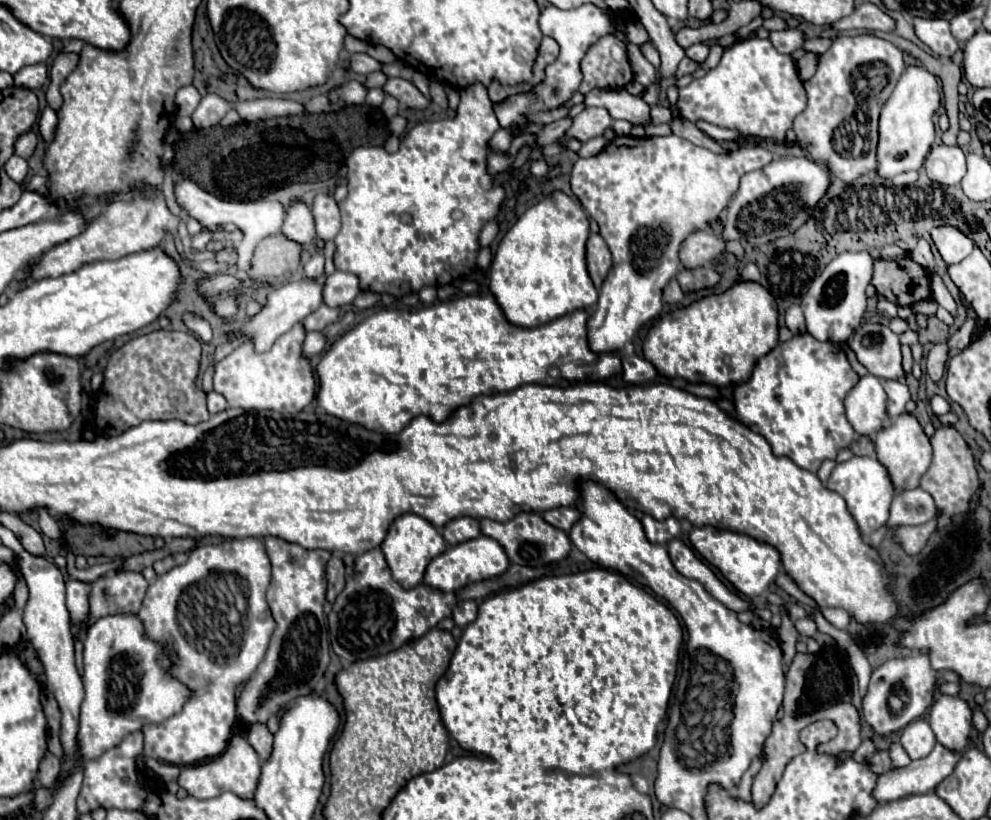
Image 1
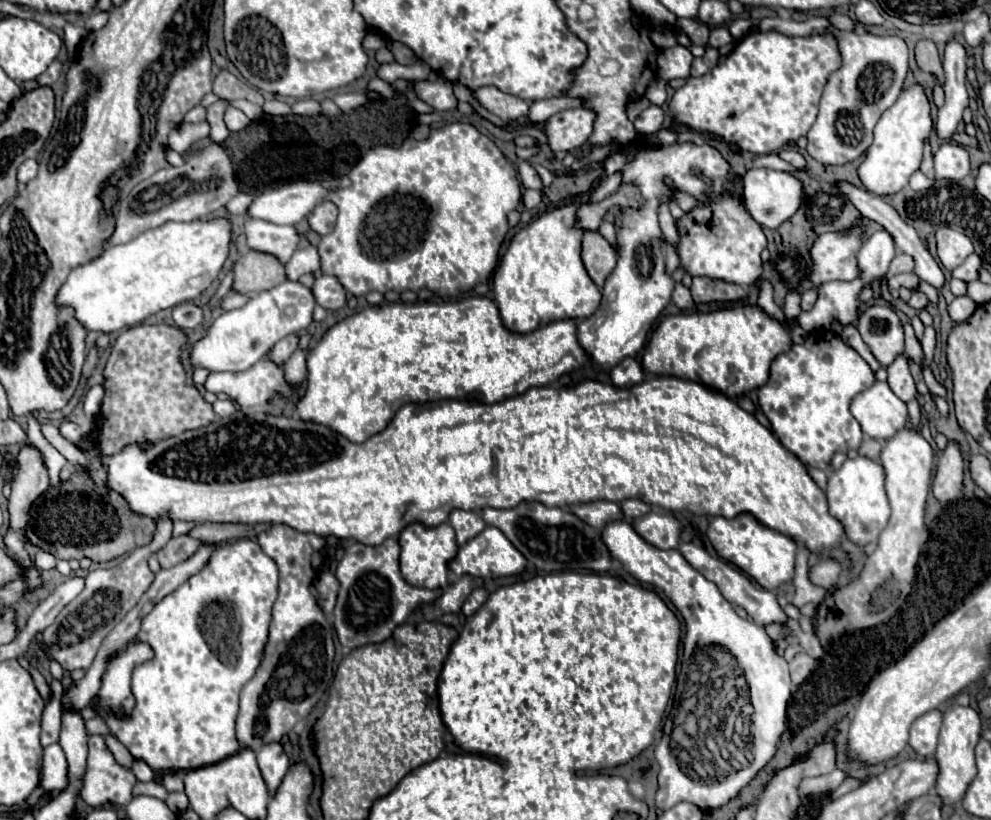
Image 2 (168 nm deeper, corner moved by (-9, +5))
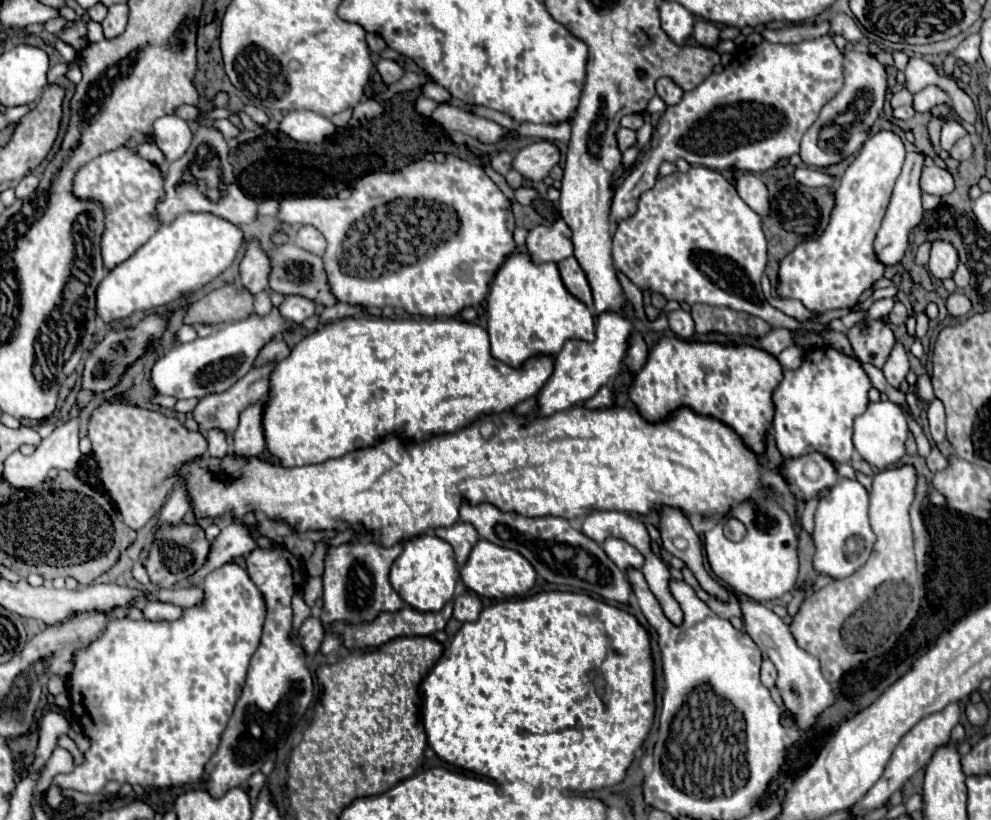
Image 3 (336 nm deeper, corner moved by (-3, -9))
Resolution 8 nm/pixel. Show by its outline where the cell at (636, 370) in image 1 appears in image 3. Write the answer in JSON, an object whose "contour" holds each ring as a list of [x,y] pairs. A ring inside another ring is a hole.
{"contour":[[[603,386],[593,398],[589,398],[585,402],[587,408],[597,408],[597,410],[603,410],[603,408],[609,408],[615,404],[615,392],[609,388],[609,386]]]}

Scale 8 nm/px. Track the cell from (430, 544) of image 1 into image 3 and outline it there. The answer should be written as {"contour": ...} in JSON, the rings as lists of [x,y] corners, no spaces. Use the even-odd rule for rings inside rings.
{"contour":[[[433,532],[407,540],[401,556],[391,566],[391,586],[409,606],[421,612],[439,612],[453,598],[457,580],[459,572],[453,558],[453,548],[449,548],[449,544]]]}

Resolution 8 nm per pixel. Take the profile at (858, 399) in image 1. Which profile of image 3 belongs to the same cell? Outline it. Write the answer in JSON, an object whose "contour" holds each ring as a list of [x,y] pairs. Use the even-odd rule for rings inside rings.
{"contour":[[[889,400],[871,402],[867,410],[855,418],[855,434],[853,434],[853,446],[855,450],[877,470],[885,470],[899,462],[899,458],[905,454],[905,440],[909,436],[909,428],[905,422],[905,416],[901,408]]]}

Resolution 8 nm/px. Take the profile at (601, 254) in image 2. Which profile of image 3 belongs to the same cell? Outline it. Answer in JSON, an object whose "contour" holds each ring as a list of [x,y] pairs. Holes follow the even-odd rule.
{"contour":[[[571,256],[571,258],[561,260],[559,270],[561,270],[561,278],[563,278],[567,290],[569,290],[575,298],[579,298],[589,310],[593,310],[593,294],[591,294],[591,286],[589,286],[589,280],[587,280],[583,268],[579,266],[577,258]]]}

